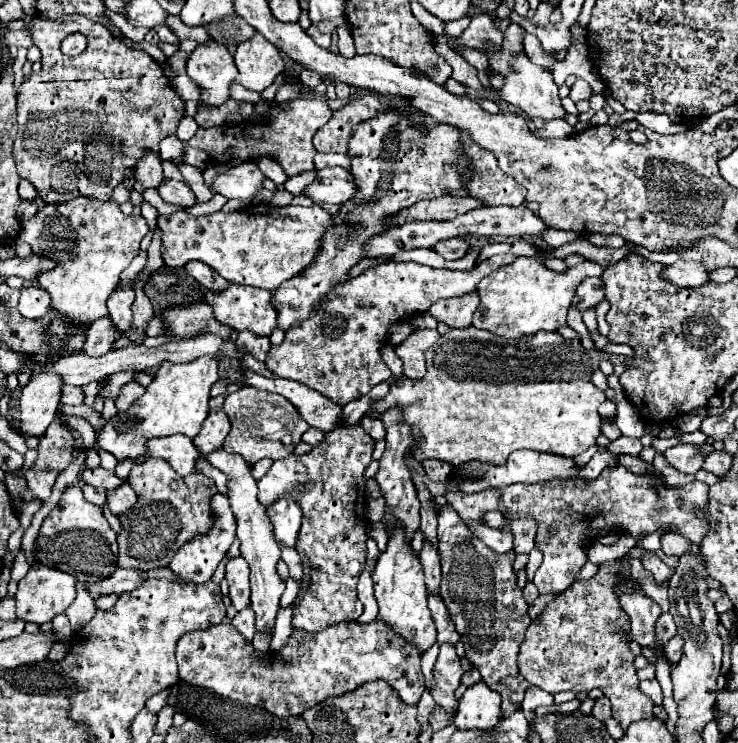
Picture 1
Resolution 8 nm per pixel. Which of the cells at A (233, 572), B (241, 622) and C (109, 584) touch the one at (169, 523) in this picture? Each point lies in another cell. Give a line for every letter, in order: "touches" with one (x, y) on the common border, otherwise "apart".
A: apart
B: apart
C: touches (132, 567)

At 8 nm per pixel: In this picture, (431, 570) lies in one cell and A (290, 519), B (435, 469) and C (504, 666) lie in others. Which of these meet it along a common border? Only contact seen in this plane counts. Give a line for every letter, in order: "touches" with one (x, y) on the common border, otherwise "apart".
A: apart
B: apart
C: touches (440, 567)

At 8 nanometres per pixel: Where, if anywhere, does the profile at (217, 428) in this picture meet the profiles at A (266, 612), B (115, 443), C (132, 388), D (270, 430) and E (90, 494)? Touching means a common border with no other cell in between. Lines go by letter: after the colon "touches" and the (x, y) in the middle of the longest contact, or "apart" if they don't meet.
A: touches (214, 450)
B: touches (202, 424)
C: apart
D: touches (229, 423)
E: apart

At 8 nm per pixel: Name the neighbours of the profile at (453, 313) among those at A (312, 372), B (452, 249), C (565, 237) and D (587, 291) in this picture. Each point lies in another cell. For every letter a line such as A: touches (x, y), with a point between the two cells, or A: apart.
A: touches (450, 297)
B: apart
C: apart
D: apart

